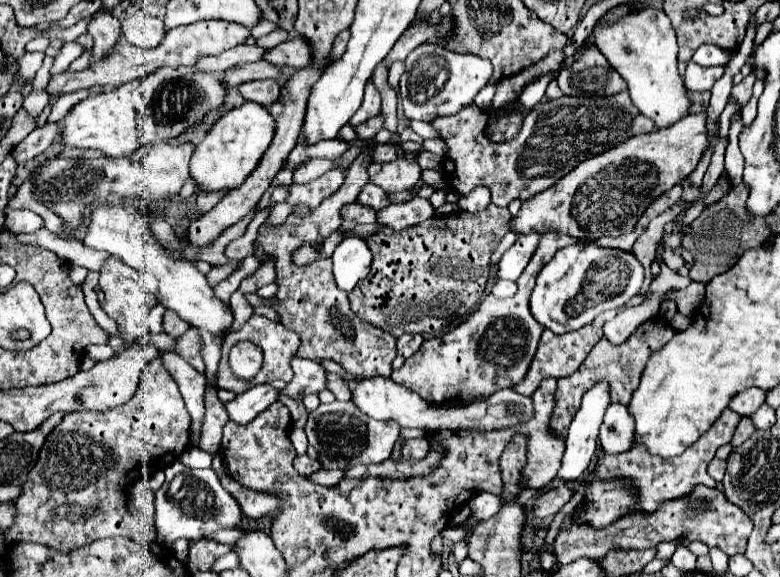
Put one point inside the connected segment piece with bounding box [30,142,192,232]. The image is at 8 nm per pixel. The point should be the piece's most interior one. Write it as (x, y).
(66, 185)

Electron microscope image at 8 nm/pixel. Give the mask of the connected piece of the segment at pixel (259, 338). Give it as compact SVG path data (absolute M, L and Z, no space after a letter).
M254 314L240 330L230 332L224 339L221 348L220 366L218 366L218 376L216 376L216 378L218 378L218 380L216 380L218 388L230 390L230 384L238 384L240 388L244 386L244 382L238 380L238 378L232 374L228 363L230 349L239 341L250 341L263 350L264 360L262 370L260 370L260 374L258 374L258 380L260 380L260 382L272 382L272 380L276 380L276 378L278 378L278 380L284 380L284 382L292 380L294 374L292 368L290 368L290 358L292 358L292 354L298 350L300 336L298 336L296 332L284 328L284 326L278 324L278 322L272 322L272 320L264 318L264 316L256 316L256 314Z

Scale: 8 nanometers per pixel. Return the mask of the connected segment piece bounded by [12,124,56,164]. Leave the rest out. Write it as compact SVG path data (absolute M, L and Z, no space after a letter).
M46 124L42 128L36 128L18 146L14 146L12 156L16 158L18 164L24 164L40 156L54 142L54 136L56 136L56 124Z

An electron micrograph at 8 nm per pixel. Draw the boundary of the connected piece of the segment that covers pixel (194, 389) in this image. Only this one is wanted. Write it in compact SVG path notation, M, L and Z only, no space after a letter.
M166 354L164 358L166 368L170 370L170 374L174 374L174 382L180 388L180 394L186 402L186 408L192 416L192 444L198 444L200 438L200 426L204 420L204 386L206 386L206 378L196 372L190 364L186 364L178 354Z

